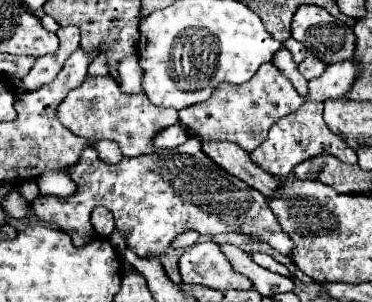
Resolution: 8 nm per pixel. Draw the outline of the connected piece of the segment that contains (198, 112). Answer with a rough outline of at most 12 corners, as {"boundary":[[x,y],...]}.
{"boundary":[[273,63],[221,83],[179,119],[255,151],[303,97]]}

